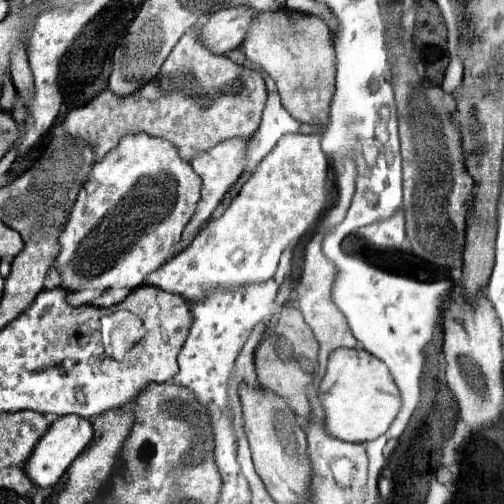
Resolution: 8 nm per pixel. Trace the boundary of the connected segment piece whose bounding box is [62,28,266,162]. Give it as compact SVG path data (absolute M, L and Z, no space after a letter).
M190 28L164 60L156 78L146 82L130 96L116 96L110 90L100 92L90 104L66 114L62 128L68 136L82 138L92 146L94 160L112 150L126 134L148 134L172 142L186 162L198 152L230 138L248 140L260 126L266 102L264 78L258 70L238 66L226 56L208 52Z

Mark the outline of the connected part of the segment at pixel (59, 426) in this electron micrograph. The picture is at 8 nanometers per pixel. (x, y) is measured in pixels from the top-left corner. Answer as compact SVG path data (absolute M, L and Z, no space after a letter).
M68 414L62 418L56 418L46 434L38 440L38 444L32 450L32 456L26 460L26 464L22 466L26 476L30 478L30 482L38 488L52 488L62 474L66 472L66 468L72 464L72 460L84 450L84 446L92 440L92 424L90 420L76 416L76 414Z

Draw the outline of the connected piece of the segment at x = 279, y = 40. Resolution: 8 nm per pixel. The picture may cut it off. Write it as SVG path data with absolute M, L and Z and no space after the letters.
M280 8L276 12L258 12L258 20L250 24L250 32L246 40L240 44L240 50L252 60L260 70L264 70L278 86L278 94L282 98L282 106L300 122L308 122L314 126L322 126L328 120L328 104L334 94L334 48L330 38L328 24L312 14L294 12L288 8Z

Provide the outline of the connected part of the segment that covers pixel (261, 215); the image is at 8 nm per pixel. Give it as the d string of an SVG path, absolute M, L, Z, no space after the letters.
M286 134L278 140L270 156L258 164L258 168L250 174L248 182L240 188L238 196L230 202L224 214L216 220L210 220L192 240L192 244L170 258L162 270L152 272L146 278L146 284L158 286L166 292L180 294L188 302L200 300L210 288L236 288L242 284L262 282L274 276L280 254L286 246L298 242L324 214L330 204L330 196L326 192L326 176L328 176L328 160L320 150L318 134Z

